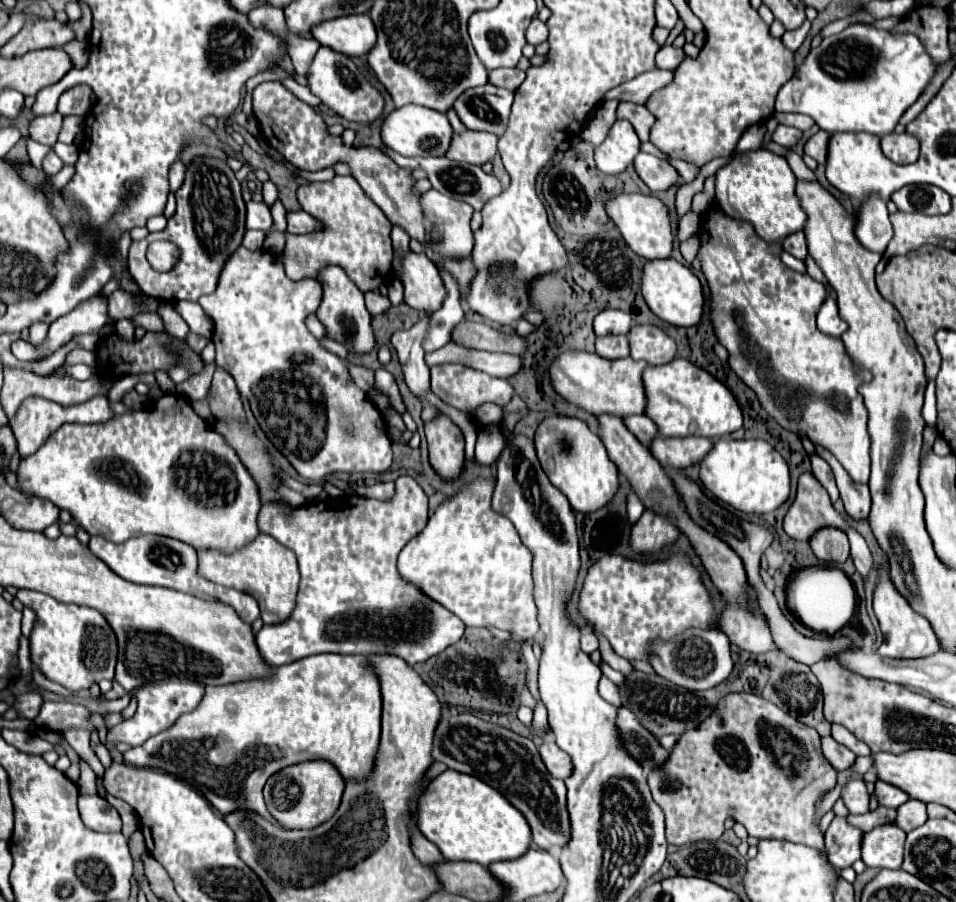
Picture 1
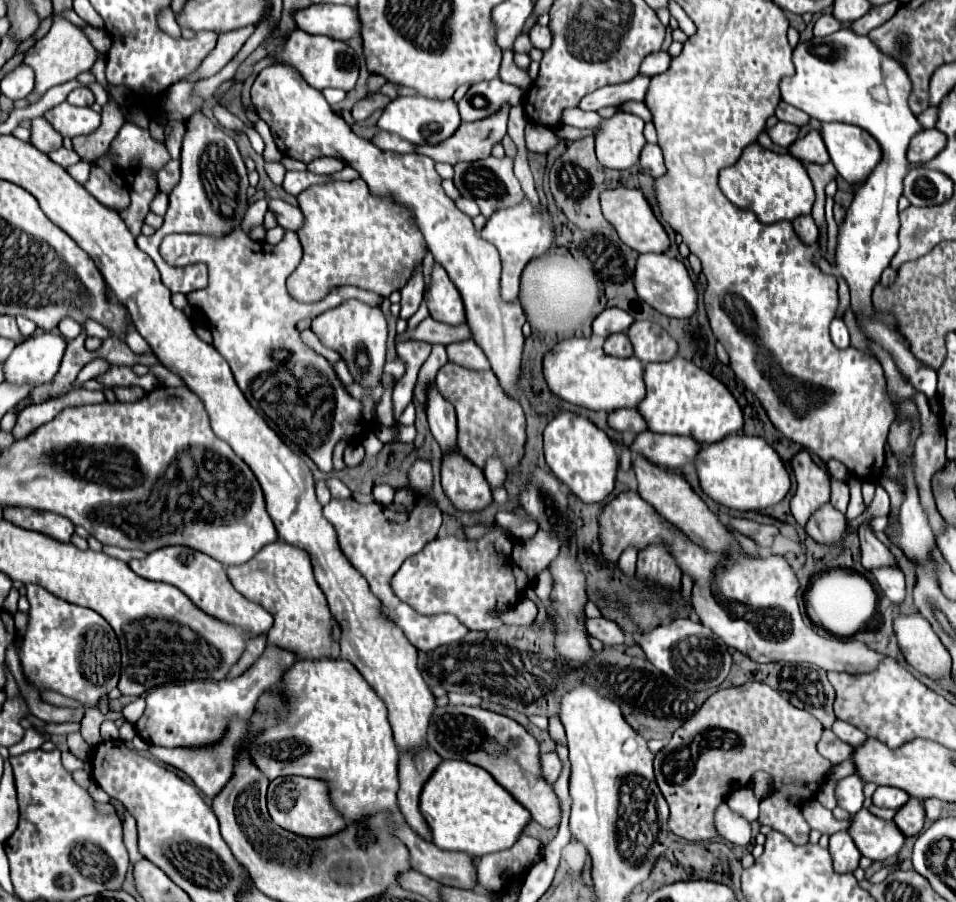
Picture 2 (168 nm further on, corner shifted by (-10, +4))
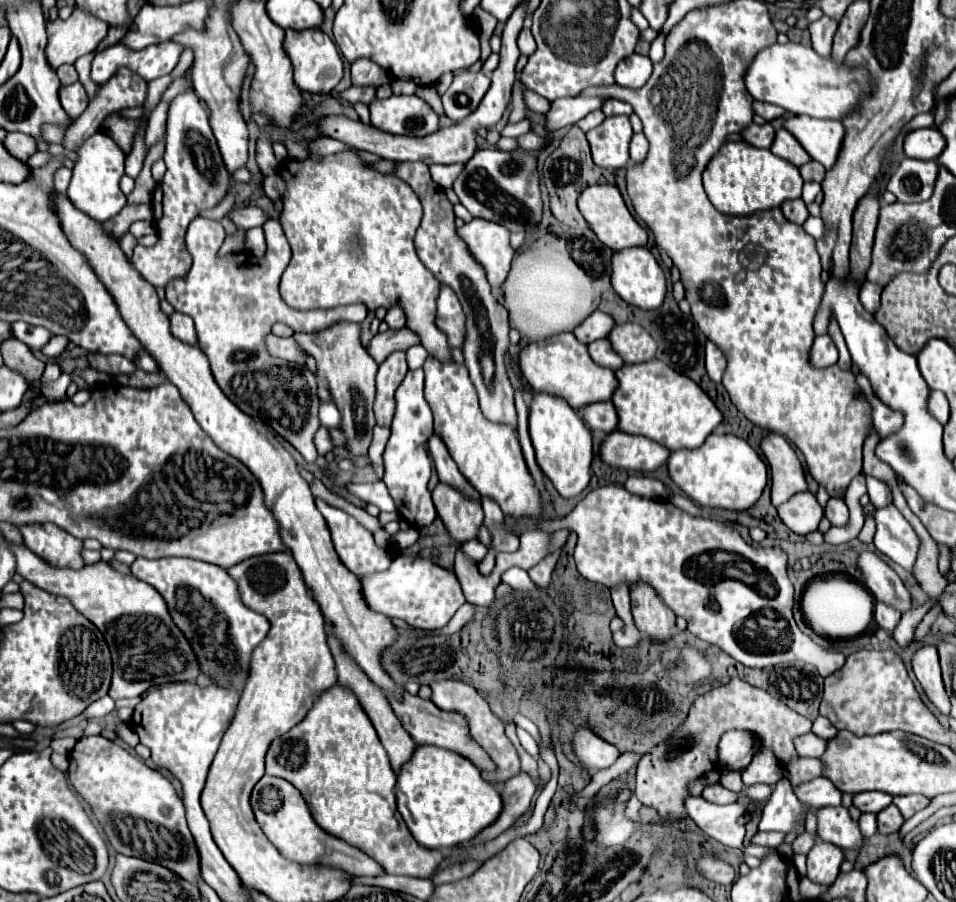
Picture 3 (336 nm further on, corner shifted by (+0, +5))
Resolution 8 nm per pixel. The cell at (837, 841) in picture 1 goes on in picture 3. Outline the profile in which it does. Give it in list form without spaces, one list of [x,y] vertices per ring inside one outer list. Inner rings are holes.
[[[817,841],[807,855],[807,877],[817,885],[831,885],[839,875],[843,851],[831,843]]]

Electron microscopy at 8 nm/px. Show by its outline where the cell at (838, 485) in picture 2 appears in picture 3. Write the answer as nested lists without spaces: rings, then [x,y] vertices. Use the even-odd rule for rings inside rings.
[[[829,499],[827,507],[825,507],[825,517],[831,521],[831,525],[841,527],[849,523],[849,509],[845,505],[843,499]]]

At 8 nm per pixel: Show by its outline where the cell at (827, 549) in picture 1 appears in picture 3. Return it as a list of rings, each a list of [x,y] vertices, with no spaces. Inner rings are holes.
[[[809,491],[795,493],[795,497],[791,497],[791,501],[785,501],[783,505],[777,507],[777,513],[779,513],[781,521],[797,535],[807,535],[807,533],[815,531],[823,517],[821,505],[817,503],[815,495]]]

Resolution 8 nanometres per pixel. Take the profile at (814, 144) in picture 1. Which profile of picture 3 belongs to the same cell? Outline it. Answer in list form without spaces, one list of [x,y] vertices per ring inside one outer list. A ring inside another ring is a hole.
[[[779,129],[779,131],[775,133],[775,141],[773,141],[773,145],[771,145],[769,151],[771,151],[773,155],[777,155],[777,157],[789,161],[789,163],[793,163],[795,167],[801,167],[801,165],[805,165],[805,163],[811,161],[811,157],[807,155],[807,151],[805,151],[805,149],[797,143],[797,139],[791,137],[791,133],[785,131],[785,129]]]

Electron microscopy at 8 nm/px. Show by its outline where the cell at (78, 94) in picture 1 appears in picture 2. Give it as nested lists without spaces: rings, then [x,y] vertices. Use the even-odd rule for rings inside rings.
[[[79,86],[79,88],[75,88],[73,92],[69,92],[67,102],[73,104],[73,106],[91,106],[91,104],[95,102],[95,96],[93,96],[93,92],[91,92],[89,88]]]

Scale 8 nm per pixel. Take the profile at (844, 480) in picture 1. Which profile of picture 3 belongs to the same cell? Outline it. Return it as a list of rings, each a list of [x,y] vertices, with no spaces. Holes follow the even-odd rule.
[[[863,551],[859,555],[859,567],[867,575],[865,585],[875,601],[887,601],[887,605],[895,605],[895,609],[899,609],[901,613],[911,609],[909,591],[885,561],[881,561],[871,551]]]

